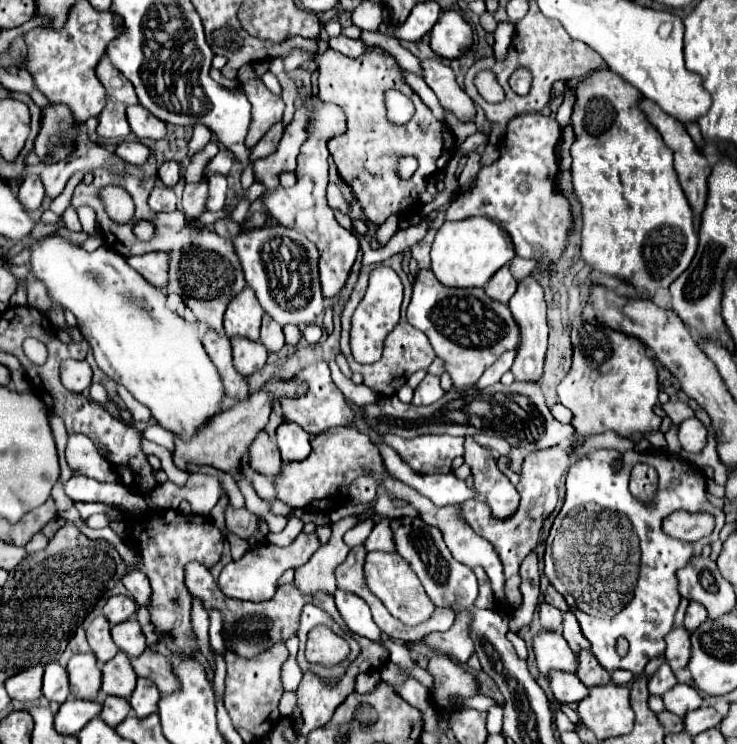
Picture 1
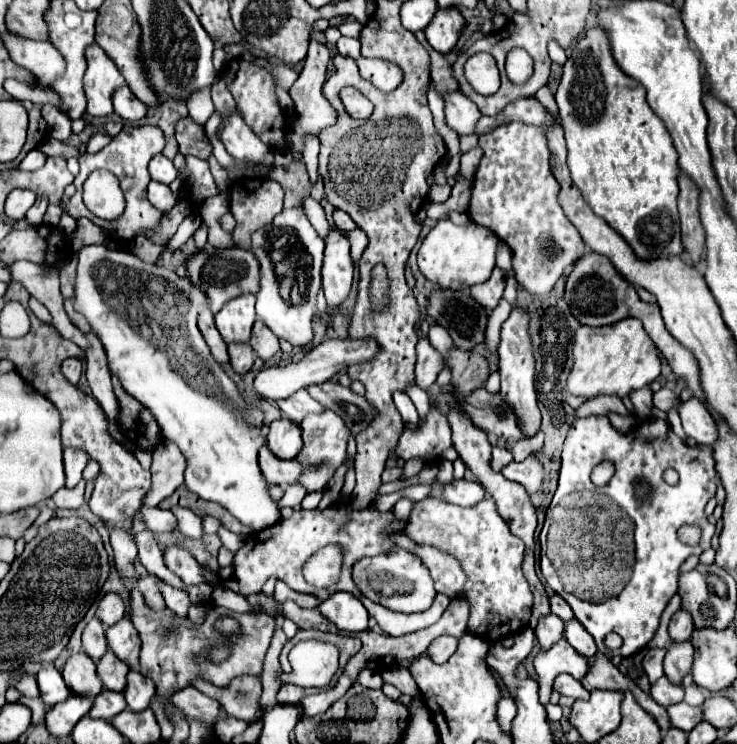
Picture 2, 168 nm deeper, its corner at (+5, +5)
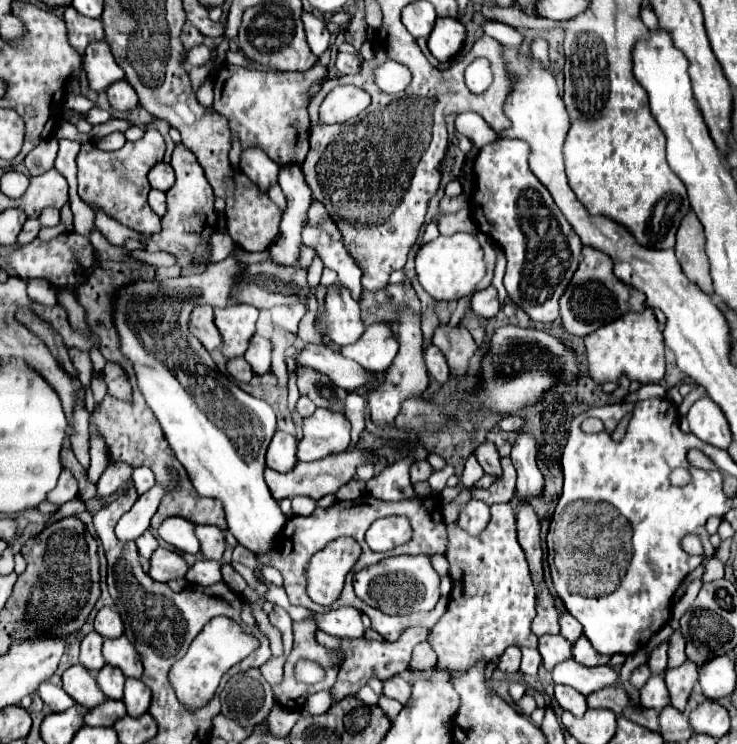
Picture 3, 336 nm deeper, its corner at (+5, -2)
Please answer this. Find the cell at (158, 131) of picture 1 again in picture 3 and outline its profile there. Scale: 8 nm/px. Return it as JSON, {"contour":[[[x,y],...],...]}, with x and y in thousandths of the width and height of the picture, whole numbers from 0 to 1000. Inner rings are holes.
{"contour":[[[164,108],[164,110],[153,113],[153,116],[148,116],[145,129],[148,129],[151,142],[159,145],[159,148],[178,148],[178,145],[183,145],[189,140],[186,126],[183,126],[180,116],[175,116],[172,108]]]}

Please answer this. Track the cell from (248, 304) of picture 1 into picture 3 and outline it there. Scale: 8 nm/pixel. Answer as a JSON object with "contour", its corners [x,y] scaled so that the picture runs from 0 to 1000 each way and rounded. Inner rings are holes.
{"contour":[[[311,409],[305,414],[292,414],[292,435],[303,452],[300,476],[313,484],[330,478],[341,452],[346,449],[351,417],[338,409]]]}

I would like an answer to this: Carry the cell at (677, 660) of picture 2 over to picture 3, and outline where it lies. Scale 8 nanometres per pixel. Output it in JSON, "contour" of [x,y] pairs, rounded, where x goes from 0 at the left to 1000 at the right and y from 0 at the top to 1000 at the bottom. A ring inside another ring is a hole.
{"contour":[[[929,890],[921,898],[905,898],[902,903],[902,919],[910,935],[910,949],[919,954],[929,954],[935,933],[946,917],[946,895],[940,890]]]}

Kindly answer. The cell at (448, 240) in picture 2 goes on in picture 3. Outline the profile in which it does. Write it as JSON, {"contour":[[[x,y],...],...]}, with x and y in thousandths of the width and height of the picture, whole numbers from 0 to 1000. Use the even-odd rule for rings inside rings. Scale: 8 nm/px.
{"contour":[[[620,312],[615,317],[596,317],[593,323],[577,328],[563,347],[569,382],[590,401],[590,403],[623,403],[634,398],[658,371],[661,358],[655,352],[655,333],[642,315]]]}

